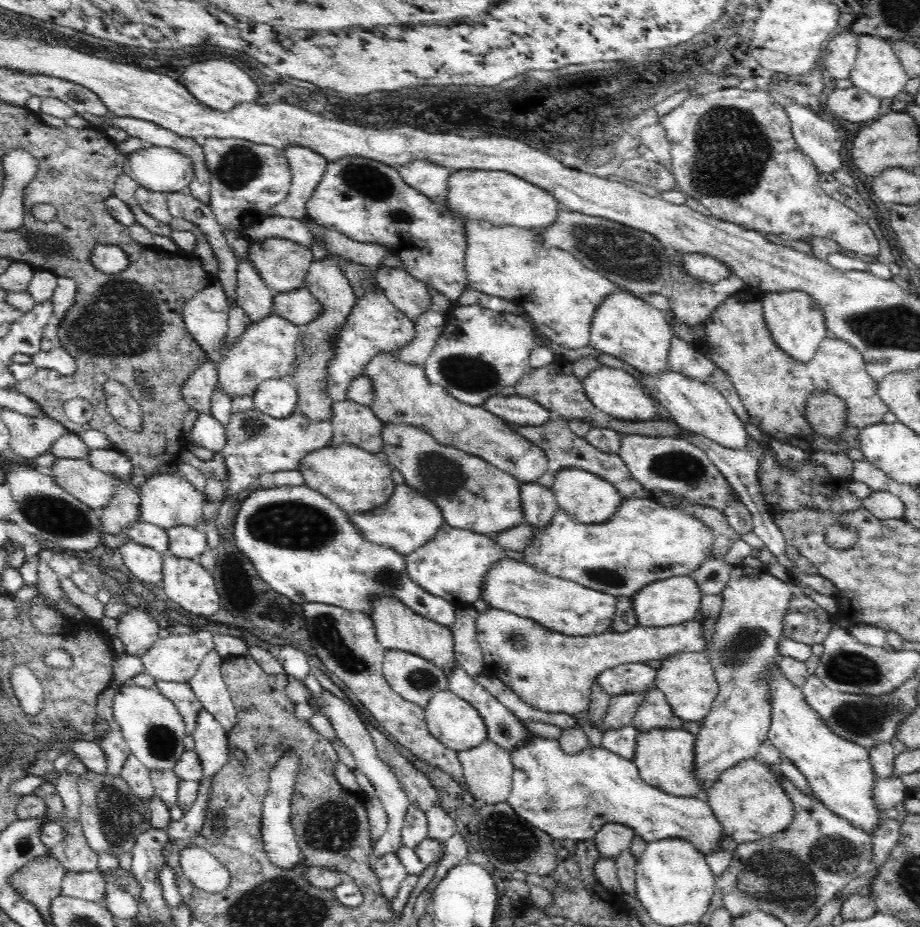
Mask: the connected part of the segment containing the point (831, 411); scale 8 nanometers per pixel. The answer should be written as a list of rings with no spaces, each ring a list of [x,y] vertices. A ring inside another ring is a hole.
[[[828,393],[809,401],[807,416],[814,431],[831,440],[839,440],[839,435],[847,428],[844,401]]]

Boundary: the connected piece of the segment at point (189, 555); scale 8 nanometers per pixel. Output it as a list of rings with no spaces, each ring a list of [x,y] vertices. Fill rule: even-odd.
[[[178,526],[166,529],[168,534],[168,550],[172,556],[196,560],[204,550],[208,549],[206,534],[203,529]]]

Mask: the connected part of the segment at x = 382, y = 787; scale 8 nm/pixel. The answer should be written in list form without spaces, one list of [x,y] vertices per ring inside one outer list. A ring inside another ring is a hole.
[[[325,689],[324,692],[322,692],[322,706],[324,706],[324,711],[327,713],[330,722],[335,728],[339,741],[352,753],[352,756],[356,758],[358,770],[373,784],[377,797],[388,813],[388,828],[384,836],[376,842],[376,846],[374,846],[372,850],[378,857],[381,857],[386,851],[395,853],[403,842],[401,839],[401,830],[408,808],[410,808],[410,799],[407,797],[406,791],[404,787],[402,787],[402,783],[398,780],[396,773],[379,757],[373,738],[365,727],[366,721],[363,719],[362,715],[346,702],[336,698],[331,692]]]

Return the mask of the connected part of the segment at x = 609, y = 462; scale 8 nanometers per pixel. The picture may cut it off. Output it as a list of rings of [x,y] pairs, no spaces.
[[[553,417],[551,422],[545,426],[512,426],[512,430],[518,435],[527,438],[532,444],[536,444],[544,450],[549,461],[550,472],[558,472],[562,468],[580,468],[588,472],[593,472],[607,480],[619,492],[623,499],[629,498],[649,498],[651,491],[646,490],[632,475],[626,462],[619,454],[608,454],[593,446],[586,438],[578,437],[569,428],[569,422],[559,417]]]

